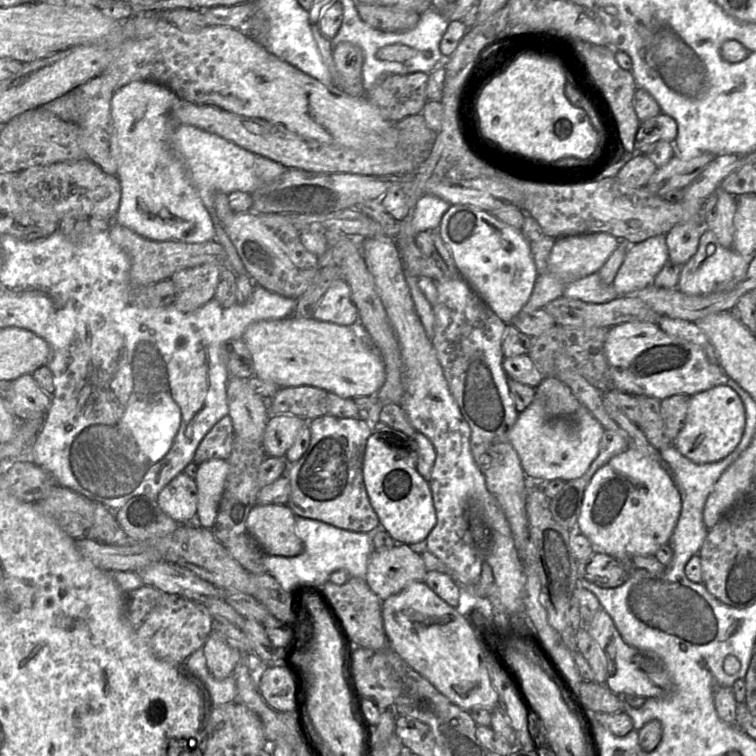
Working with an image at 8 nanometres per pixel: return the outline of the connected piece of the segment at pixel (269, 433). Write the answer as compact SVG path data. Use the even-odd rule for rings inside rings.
M272 415L267 422L263 437L263 446L268 457L285 456L306 422L296 415Z

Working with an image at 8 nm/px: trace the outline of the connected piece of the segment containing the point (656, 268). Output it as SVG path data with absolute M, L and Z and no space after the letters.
M666 235L631 244L612 282L618 296L635 295L637 291L651 285L668 258Z

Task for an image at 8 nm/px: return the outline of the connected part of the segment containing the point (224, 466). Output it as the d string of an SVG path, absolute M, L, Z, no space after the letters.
M211 459L199 465L195 481L198 490L198 508L196 520L199 520L200 527L212 529L216 523L228 475L228 469L228 462L224 459Z

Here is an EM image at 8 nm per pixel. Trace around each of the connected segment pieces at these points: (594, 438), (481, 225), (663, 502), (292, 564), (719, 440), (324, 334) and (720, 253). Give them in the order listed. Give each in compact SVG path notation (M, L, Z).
M535 393L530 405L518 415L509 440L528 479L544 485L555 479L569 482L582 477L598 456L604 432L601 423L581 403L573 414L557 417L546 413L545 401Z
M450 205L437 229L448 246L460 276L505 323L528 302L538 270L531 248L520 229L498 220L490 212L471 205Z
M627 447L599 468L587 485L576 529L592 544L595 552L614 558L628 556L654 556L673 533L681 512L681 496L665 463L657 462L642 452Z
M301 516L295 517L295 533L304 546L301 554L293 557L264 555L267 572L285 591L297 594L312 589L321 591L331 573L339 569L346 570L350 577L365 579L369 556L375 549L373 533L353 532Z
M721 384L691 396L684 425L673 446L697 464L717 462L737 447L745 423L745 408L740 396L730 386Z
M291 318L262 320L252 323L241 340L251 352L255 376L271 381L281 388L312 386L333 393L341 398L373 396L383 386L386 378L385 366L379 352L367 339L368 332L362 326L342 326L314 318Z
M705 229L697 252L682 266L677 289L687 295L707 295L730 290L745 278L750 258L739 255L732 248L723 247L716 235Z

